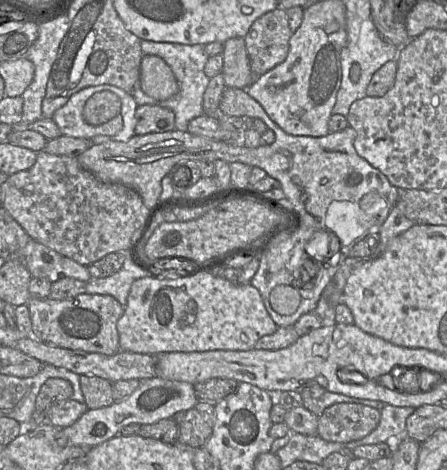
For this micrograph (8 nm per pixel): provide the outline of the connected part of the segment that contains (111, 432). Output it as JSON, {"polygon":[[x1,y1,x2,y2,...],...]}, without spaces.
{"polygon":[[157,376,140,381,140,386,129,397,107,407,88,409,73,425,59,430,56,435,58,445,91,448,117,436,129,424,154,424,177,412,186,412,198,403,194,385,188,382,166,380]]}

